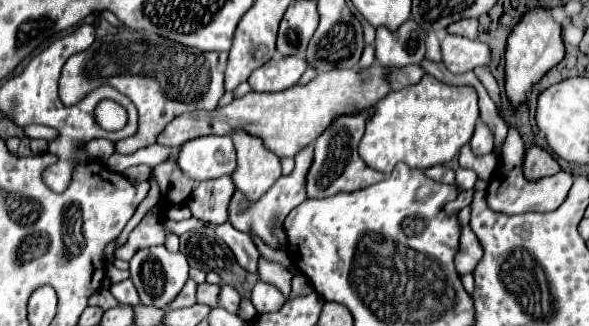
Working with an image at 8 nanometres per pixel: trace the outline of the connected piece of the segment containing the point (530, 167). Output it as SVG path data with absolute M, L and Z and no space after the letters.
M533 145L527 149L525 155L525 163L523 163L523 171L527 179L541 179L541 177L549 177L555 175L559 171L559 163L541 147Z

